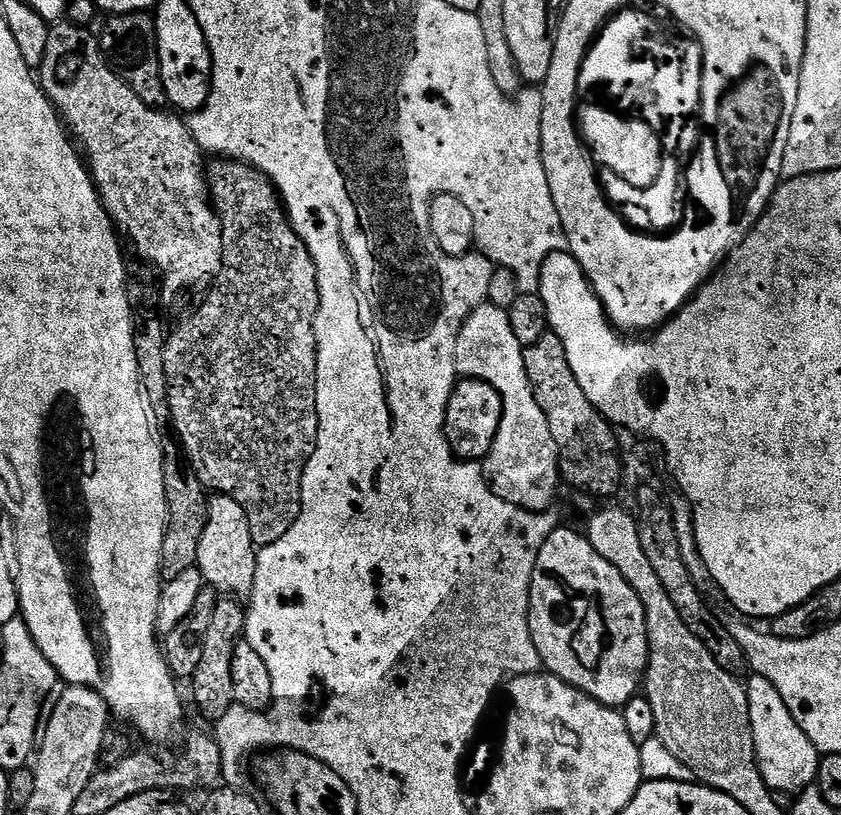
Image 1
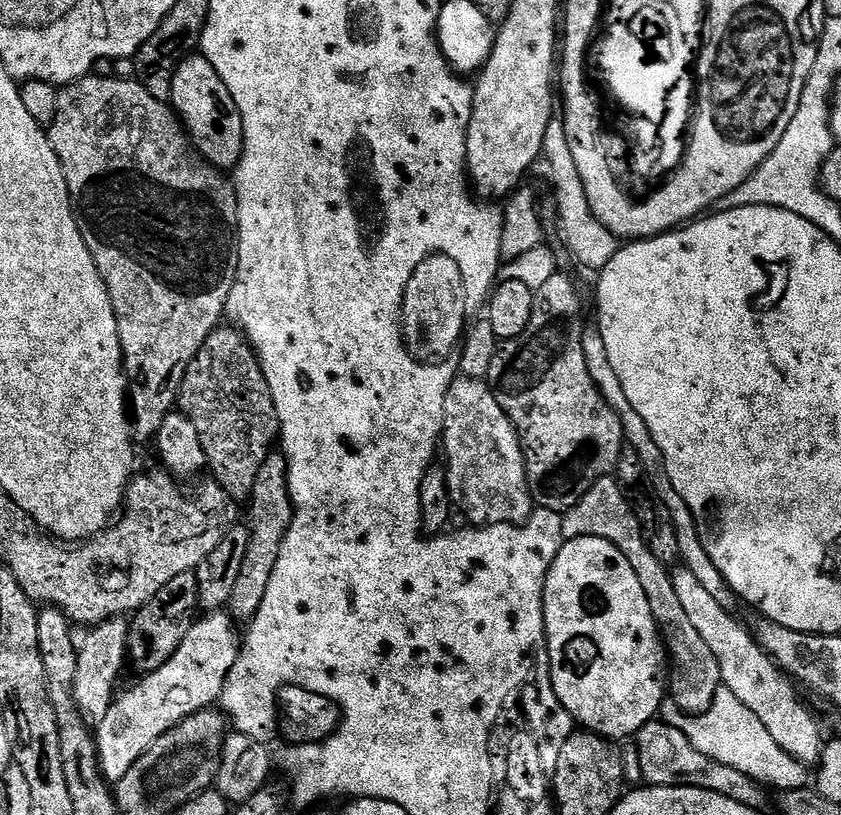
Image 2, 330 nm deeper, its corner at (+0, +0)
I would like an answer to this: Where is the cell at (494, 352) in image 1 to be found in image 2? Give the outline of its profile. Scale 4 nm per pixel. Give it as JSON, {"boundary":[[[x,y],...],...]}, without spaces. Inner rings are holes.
{"boundary":[[[461,375],[453,379],[450,390],[446,394],[444,407],[444,435],[442,437],[442,452],[448,455],[446,471],[448,474],[448,493],[453,502],[458,505],[458,512],[465,516],[472,526],[487,526],[489,524],[525,525],[534,511],[532,494],[528,490],[528,475],[524,461],[524,448],[516,433],[516,428],[510,422],[506,410],[498,406],[498,398],[494,398],[492,389],[484,380],[472,380]]]}

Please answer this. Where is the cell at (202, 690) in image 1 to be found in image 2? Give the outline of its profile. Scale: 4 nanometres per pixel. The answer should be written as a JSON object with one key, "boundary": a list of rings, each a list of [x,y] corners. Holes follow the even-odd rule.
{"boundary":[[[273,450],[266,462],[262,462],[258,475],[254,477],[251,504],[250,546],[246,546],[246,559],[242,561],[242,570],[234,581],[234,594],[230,594],[227,606],[236,622],[250,622],[258,614],[262,598],[266,598],[266,586],[270,586],[270,574],[274,574],[274,566],[278,562],[282,542],[292,525],[292,495],[288,489],[288,463],[283,451]]]}

